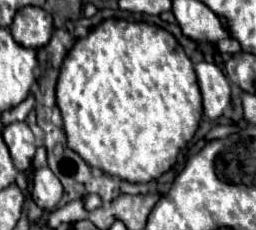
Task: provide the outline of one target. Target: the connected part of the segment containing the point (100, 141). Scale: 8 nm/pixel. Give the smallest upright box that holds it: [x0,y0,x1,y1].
[57,18,203,182]

